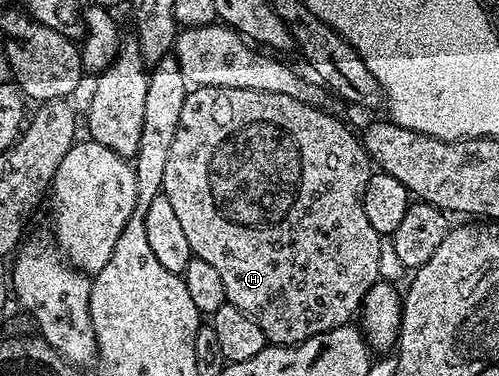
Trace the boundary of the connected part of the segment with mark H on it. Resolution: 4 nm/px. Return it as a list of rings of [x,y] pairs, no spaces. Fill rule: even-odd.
[[[193,87],[186,102],[182,102],[182,119],[178,121],[178,134],[174,134],[174,142],[170,145],[162,194],[170,198],[170,206],[174,206],[176,217],[190,241],[193,257],[218,270],[222,286],[226,286],[228,303],[262,326],[262,334],[266,334],[269,345],[283,346],[300,344],[306,338],[314,338],[314,334],[349,323],[352,315],[361,311],[368,291],[380,280],[378,250],[382,237],[374,226],[370,226],[364,205],[366,182],[370,182],[373,171],[374,165],[366,154],[361,137],[357,133],[355,136],[342,121],[335,120],[324,108],[298,102],[298,98],[286,98],[286,94],[270,94],[262,90]]]

